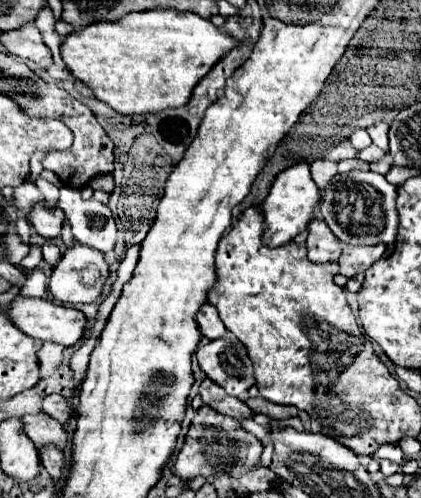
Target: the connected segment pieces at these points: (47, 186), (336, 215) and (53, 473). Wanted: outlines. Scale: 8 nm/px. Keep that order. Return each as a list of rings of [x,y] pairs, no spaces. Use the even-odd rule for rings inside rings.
[[[38,178],[36,180],[36,186],[38,186],[38,190],[44,194],[44,206],[54,206],[54,204],[58,204],[58,194],[60,194],[60,188],[56,186],[56,184],[52,184],[52,182],[48,182],[48,180],[42,180],[42,178]]]
[[[348,172],[336,174],[326,188],[326,196],[320,202],[326,224],[338,240],[350,246],[376,246],[392,244],[398,234],[396,212],[396,186],[392,186],[382,174],[376,172]]]
[[[52,446],[44,448],[44,450],[40,450],[40,458],[42,458],[42,466],[48,470],[48,474],[54,482],[64,478],[66,460],[64,460],[64,454],[60,450],[54,450]]]

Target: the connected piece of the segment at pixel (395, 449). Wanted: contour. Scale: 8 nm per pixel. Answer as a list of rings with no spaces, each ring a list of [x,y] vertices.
[[[394,444],[394,446],[380,446],[370,458],[372,460],[384,460],[386,458],[386,460],[392,460],[392,462],[398,462],[398,464],[404,462],[404,454],[402,454],[398,444]]]

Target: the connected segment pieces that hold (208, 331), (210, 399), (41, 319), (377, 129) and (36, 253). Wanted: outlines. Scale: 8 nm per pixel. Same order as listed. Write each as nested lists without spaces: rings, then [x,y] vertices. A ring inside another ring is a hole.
[[[208,302],[200,308],[198,316],[196,316],[196,322],[198,322],[198,328],[202,332],[202,336],[206,336],[208,340],[216,340],[216,338],[222,338],[226,328],[218,316],[218,310],[214,306],[210,306]]]
[[[204,378],[200,382],[200,396],[202,396],[204,404],[208,404],[210,408],[214,408],[220,414],[226,414],[232,418],[246,418],[252,414],[252,410],[242,400],[226,394],[226,390],[222,390],[222,386],[214,386],[214,382],[210,382],[210,378]]]
[[[14,298],[14,304],[10,304],[10,318],[12,322],[28,336],[38,338],[42,342],[56,342],[62,346],[74,346],[86,328],[86,316],[76,310],[76,308],[68,308],[62,304],[54,304],[50,300],[44,298]]]
[[[376,122],[368,128],[372,142],[376,146],[380,146],[382,150],[388,150],[388,130],[390,130],[390,124],[386,124],[386,122]]]
[[[30,245],[29,254],[20,262],[23,269],[33,269],[42,260],[42,251],[39,245]]]

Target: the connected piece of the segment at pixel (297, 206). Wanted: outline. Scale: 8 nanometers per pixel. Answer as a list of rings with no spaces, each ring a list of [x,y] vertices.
[[[298,162],[286,170],[282,170],[276,180],[272,182],[270,194],[266,196],[266,200],[262,202],[262,212],[264,212],[264,244],[266,246],[282,246],[286,242],[290,242],[296,234],[300,234],[302,230],[308,228],[310,218],[314,218],[314,208],[320,202],[320,192],[316,182],[310,176],[310,164],[308,162]]]

